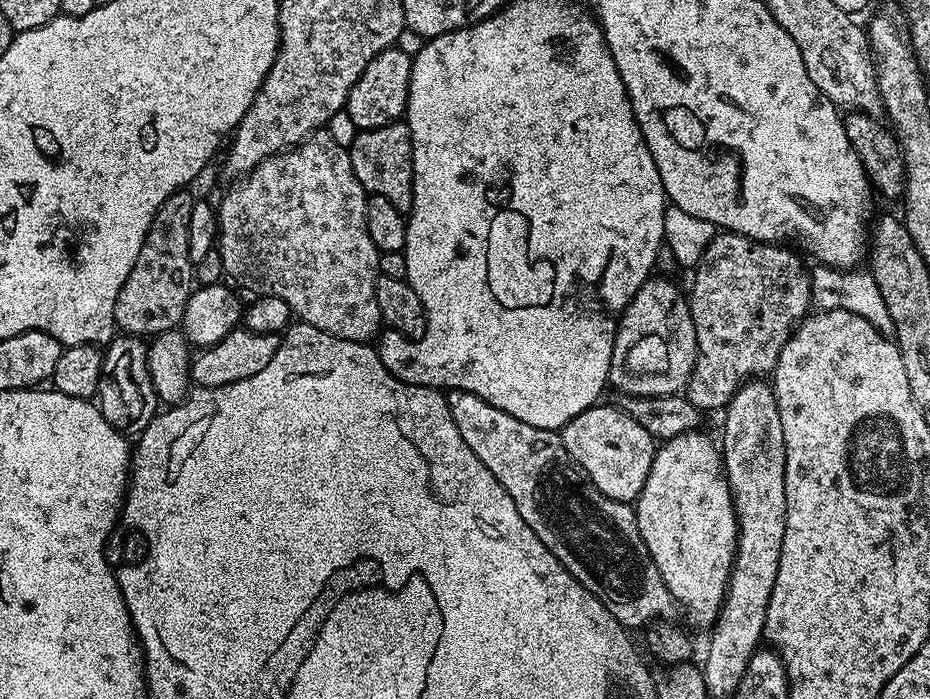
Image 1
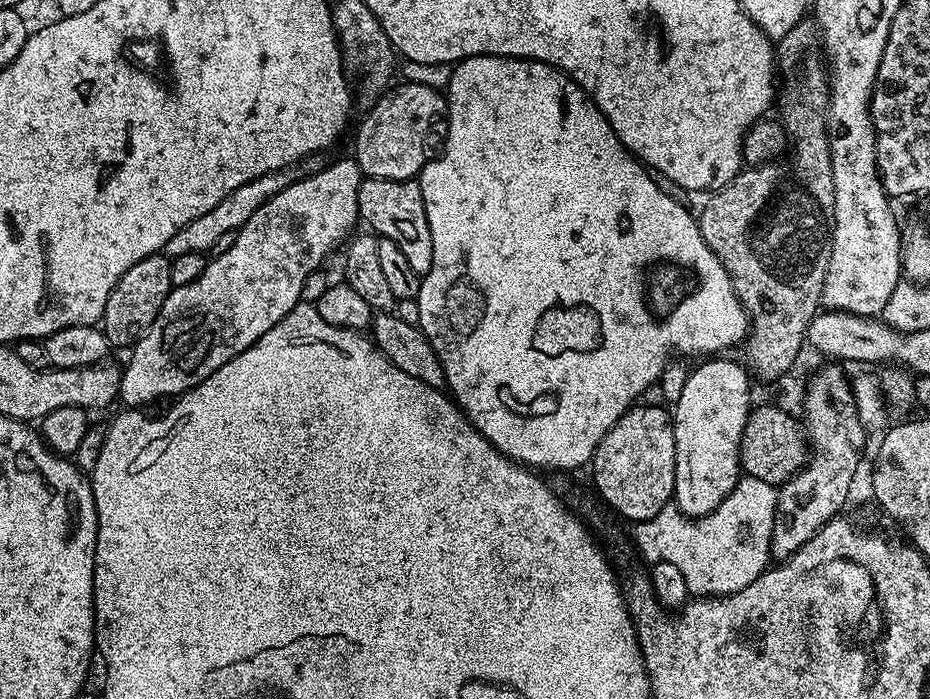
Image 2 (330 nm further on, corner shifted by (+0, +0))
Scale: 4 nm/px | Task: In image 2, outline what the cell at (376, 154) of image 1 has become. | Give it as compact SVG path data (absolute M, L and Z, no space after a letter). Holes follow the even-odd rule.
M373 176L361 179L360 189L356 191L356 210L361 221L369 224L371 231L377 237L392 240L414 270L421 274L429 272L434 258L434 246L430 242L430 222L426 218L426 206L422 202L422 190L419 179L391 180L390 178L374 178Z

